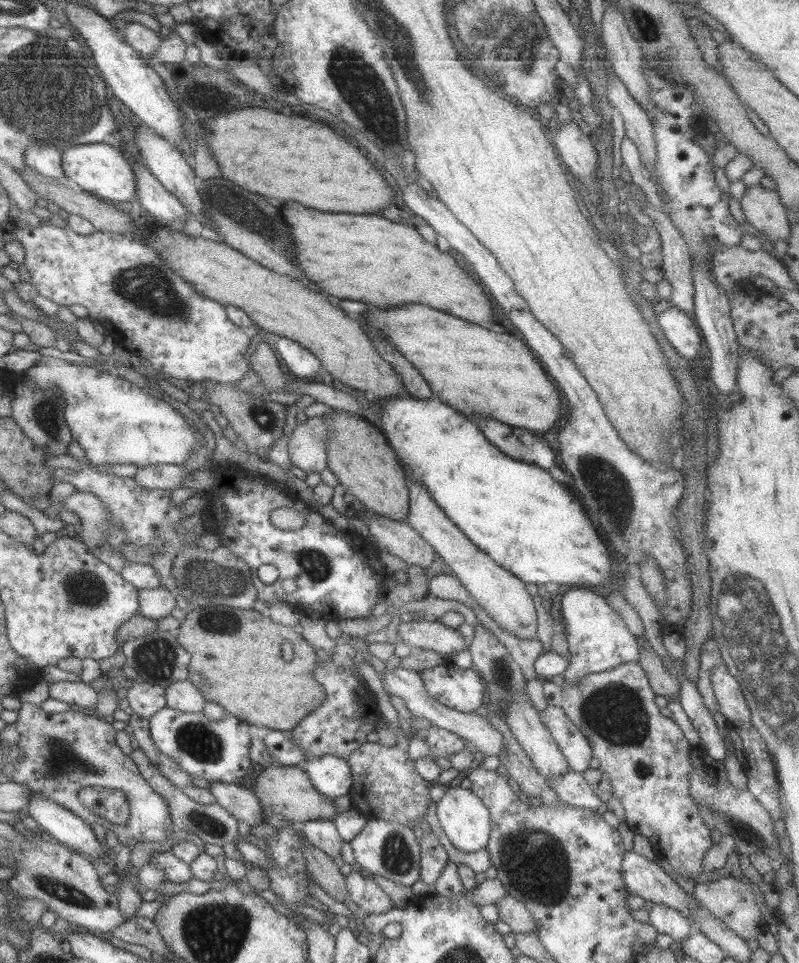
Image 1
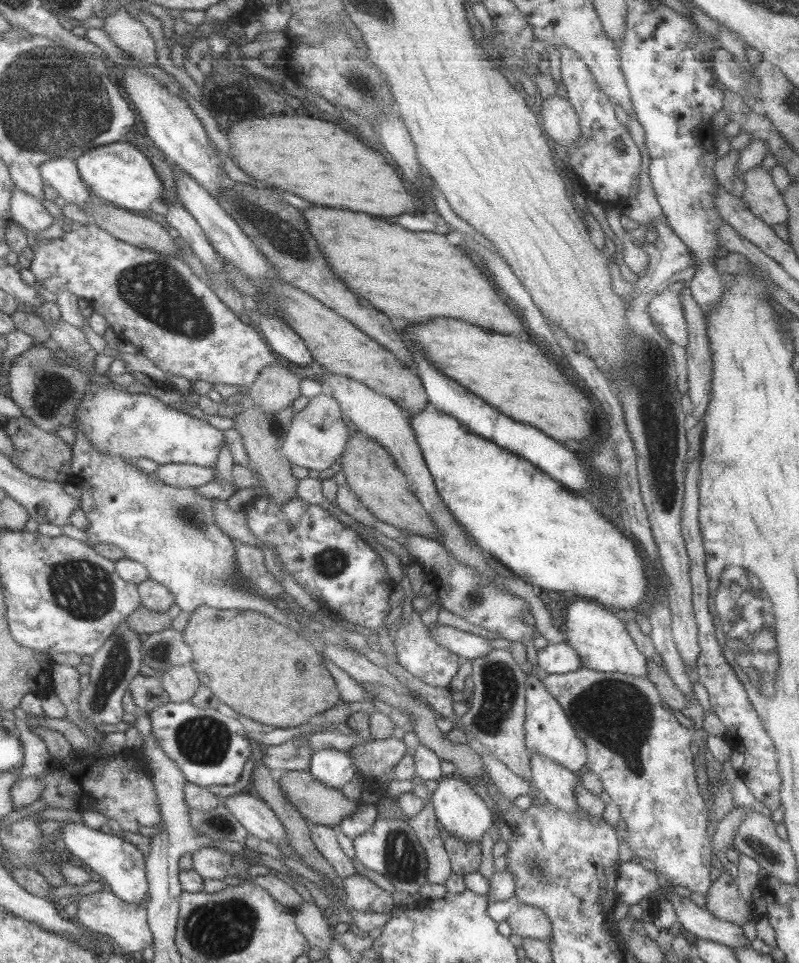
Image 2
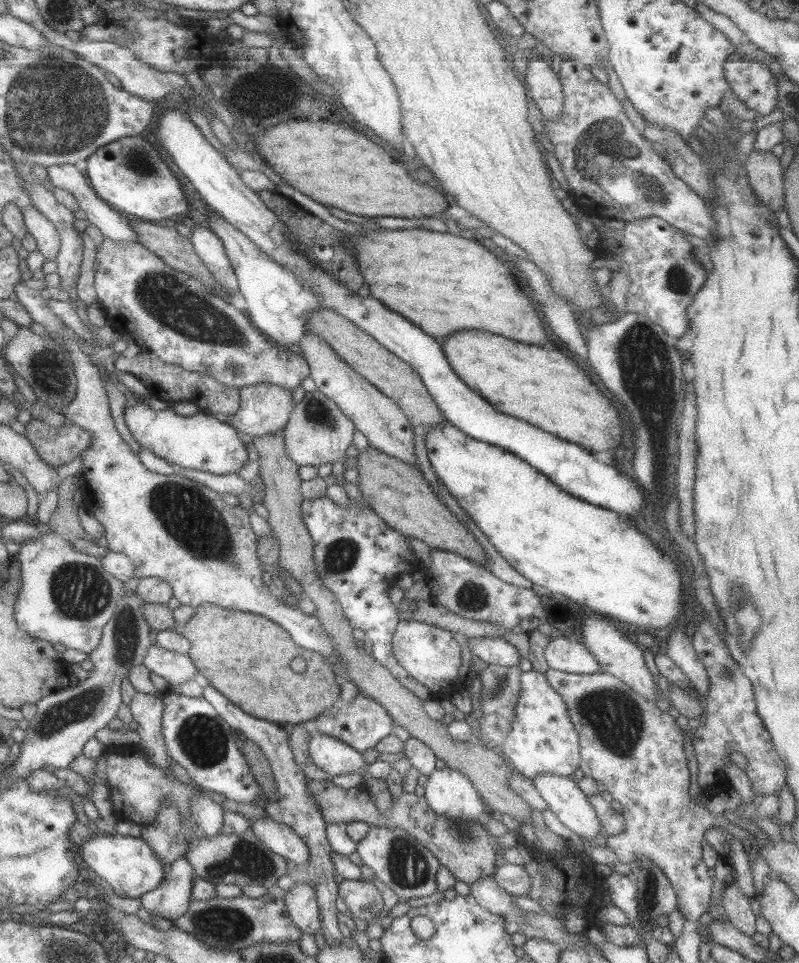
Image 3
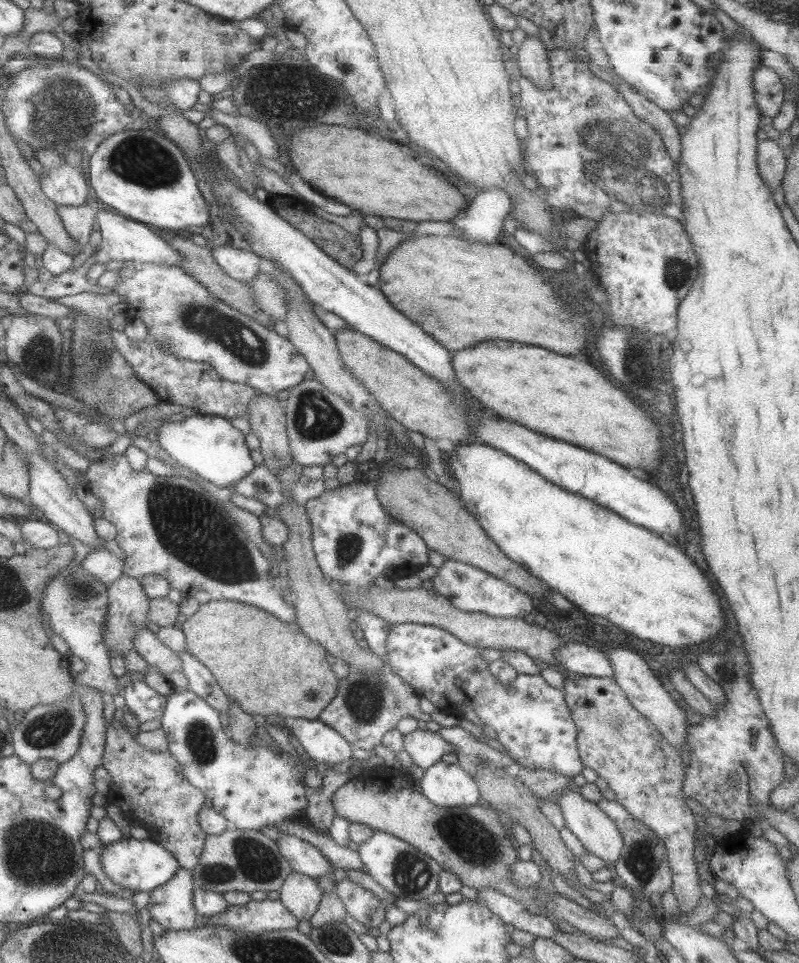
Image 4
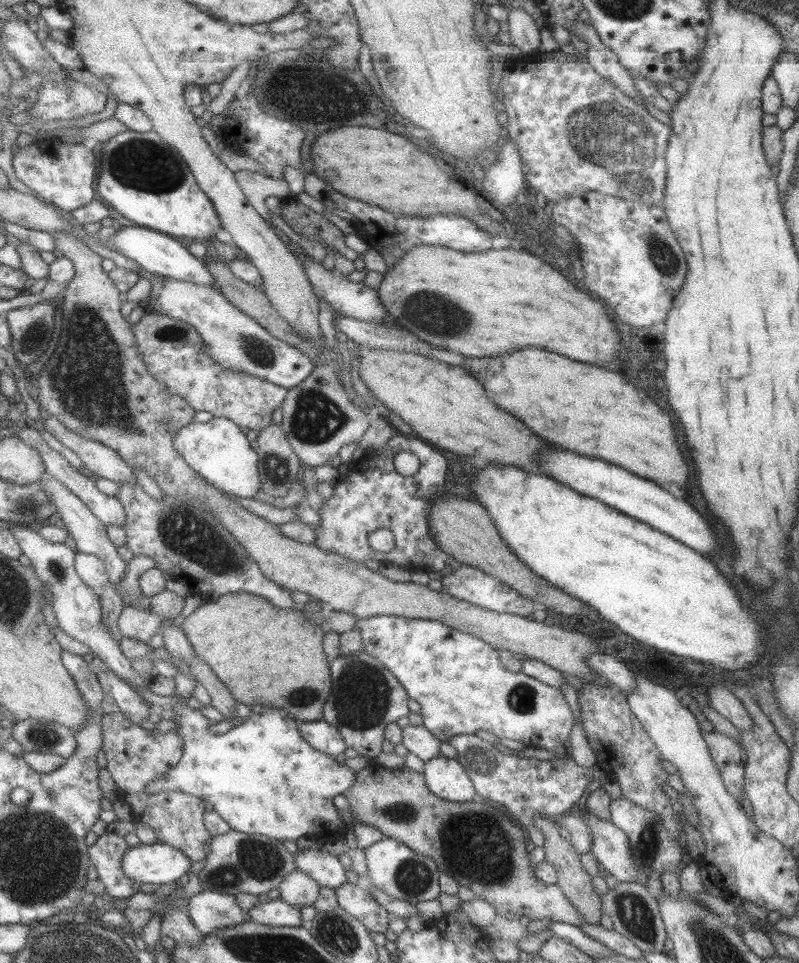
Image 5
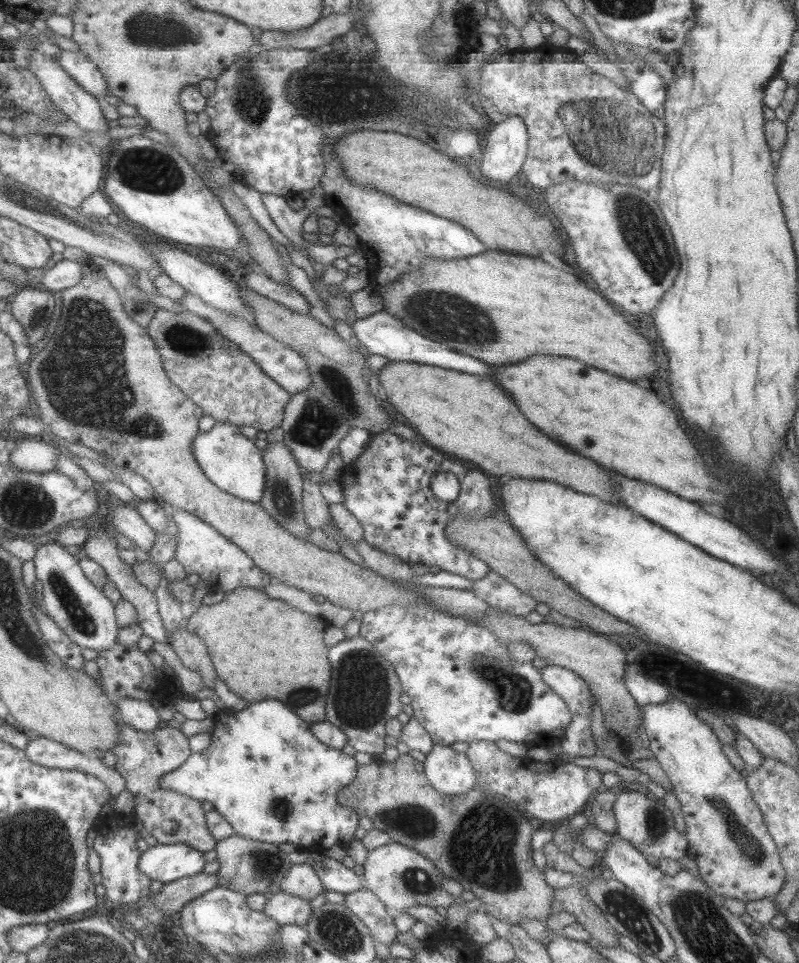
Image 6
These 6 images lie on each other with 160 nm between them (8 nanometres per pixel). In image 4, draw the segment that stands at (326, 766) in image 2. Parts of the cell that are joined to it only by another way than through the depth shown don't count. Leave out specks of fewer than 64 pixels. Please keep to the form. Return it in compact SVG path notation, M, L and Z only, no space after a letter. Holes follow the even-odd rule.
M293 718L287 720L287 723L299 746L317 763L332 766L351 758L352 746L318 718Z

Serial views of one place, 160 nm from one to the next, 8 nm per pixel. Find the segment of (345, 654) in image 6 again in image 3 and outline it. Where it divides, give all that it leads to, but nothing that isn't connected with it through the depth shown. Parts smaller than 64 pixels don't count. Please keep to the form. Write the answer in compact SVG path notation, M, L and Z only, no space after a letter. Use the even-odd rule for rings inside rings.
M359 689L357 696L351 703L338 703L332 712L323 713L314 719L314 730L317 733L325 734L347 746L363 753L365 750L372 749L385 736L390 735L390 716L385 709L377 704L372 698L365 696Z

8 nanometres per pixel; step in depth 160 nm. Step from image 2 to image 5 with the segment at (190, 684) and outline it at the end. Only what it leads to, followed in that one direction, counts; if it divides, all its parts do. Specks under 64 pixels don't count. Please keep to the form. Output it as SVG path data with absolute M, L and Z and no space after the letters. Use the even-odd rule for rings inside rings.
M133 606L123 607L117 626L121 636L132 638L147 645L158 632L163 618L151 611L139 610Z

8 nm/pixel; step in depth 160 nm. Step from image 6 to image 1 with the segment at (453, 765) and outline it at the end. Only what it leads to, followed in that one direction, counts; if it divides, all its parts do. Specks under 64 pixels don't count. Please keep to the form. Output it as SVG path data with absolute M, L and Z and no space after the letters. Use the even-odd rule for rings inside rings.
M447 786L445 793L435 803L439 826L444 830L449 842L461 852L475 852L487 844L490 818L487 808L470 789Z

